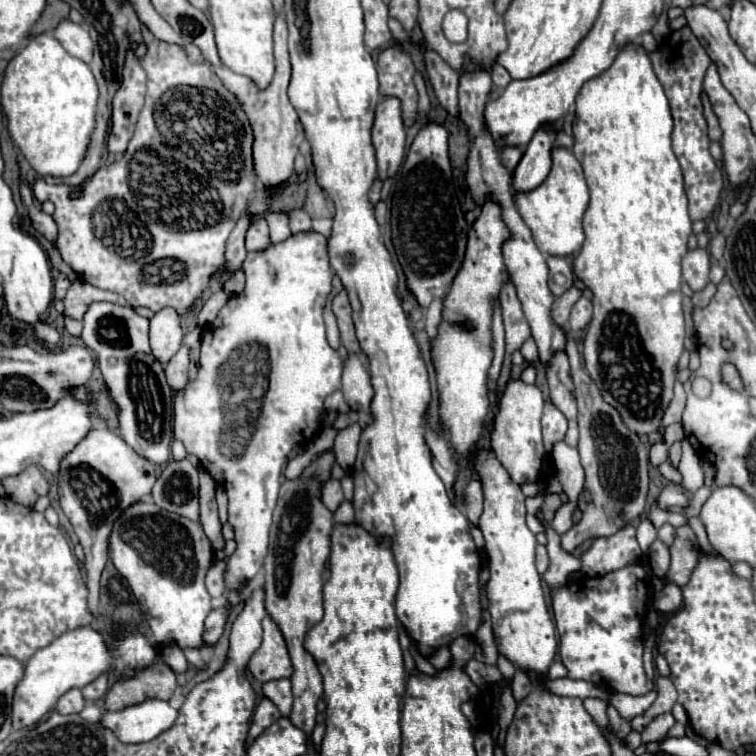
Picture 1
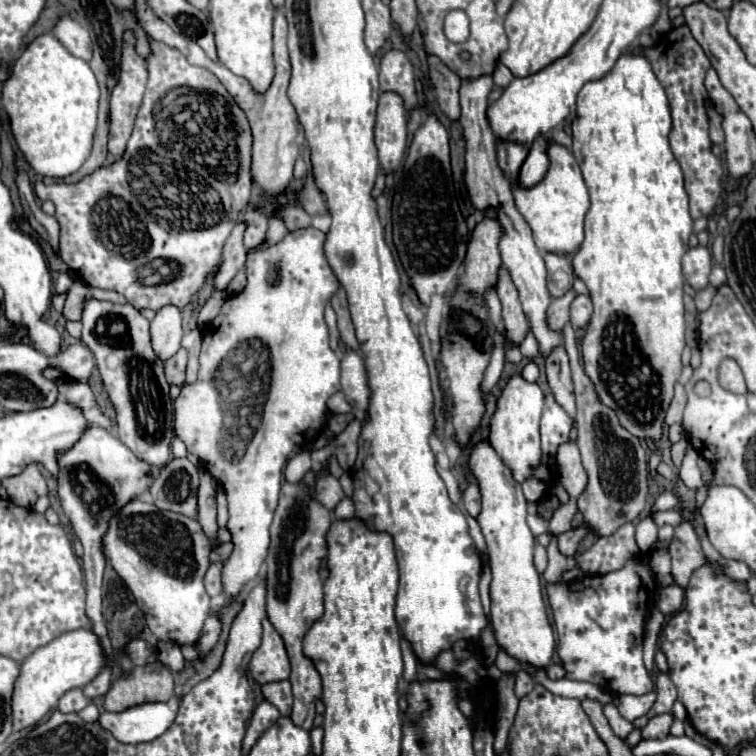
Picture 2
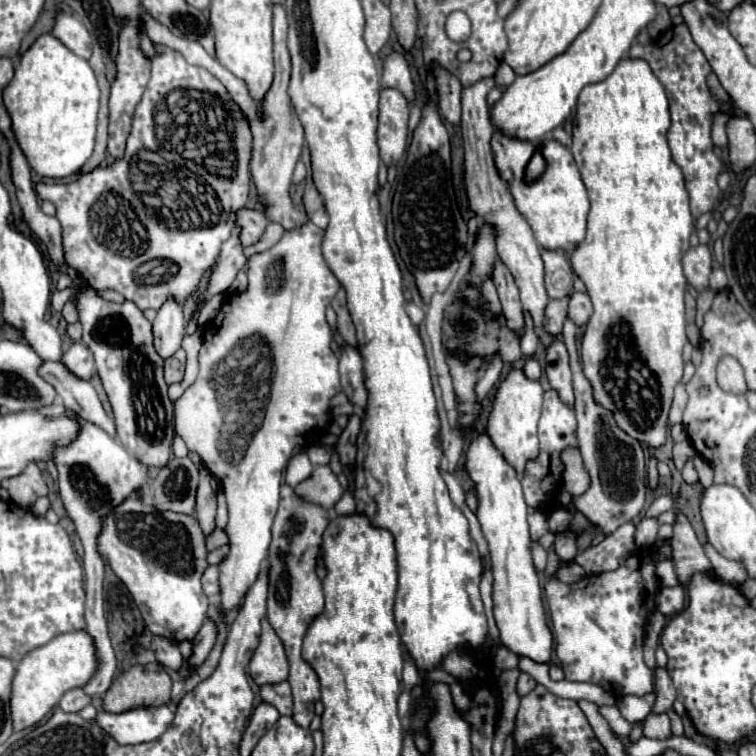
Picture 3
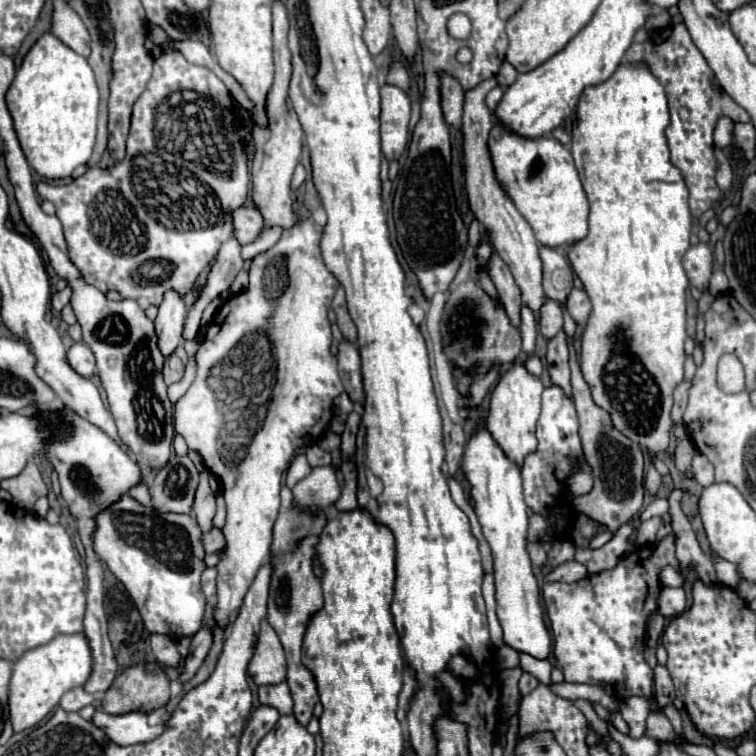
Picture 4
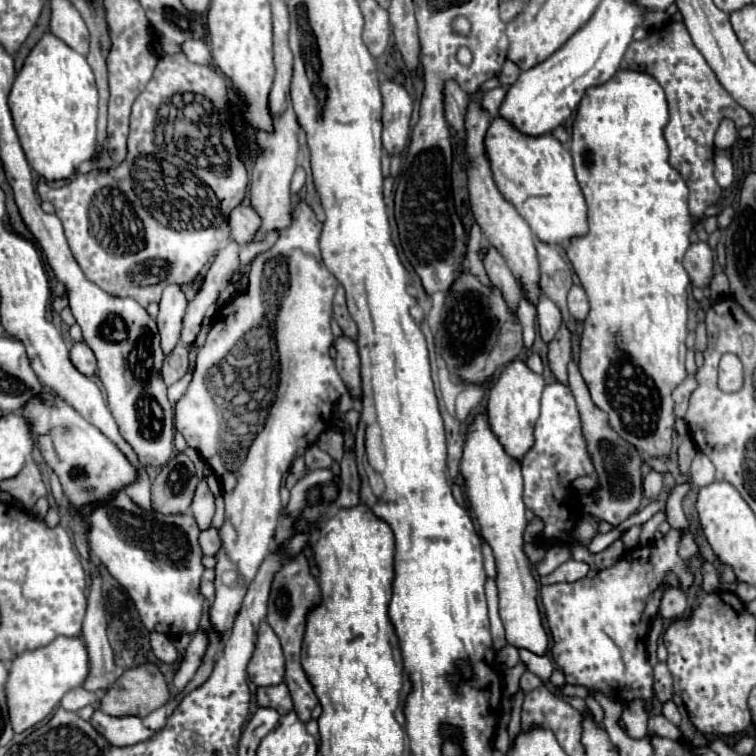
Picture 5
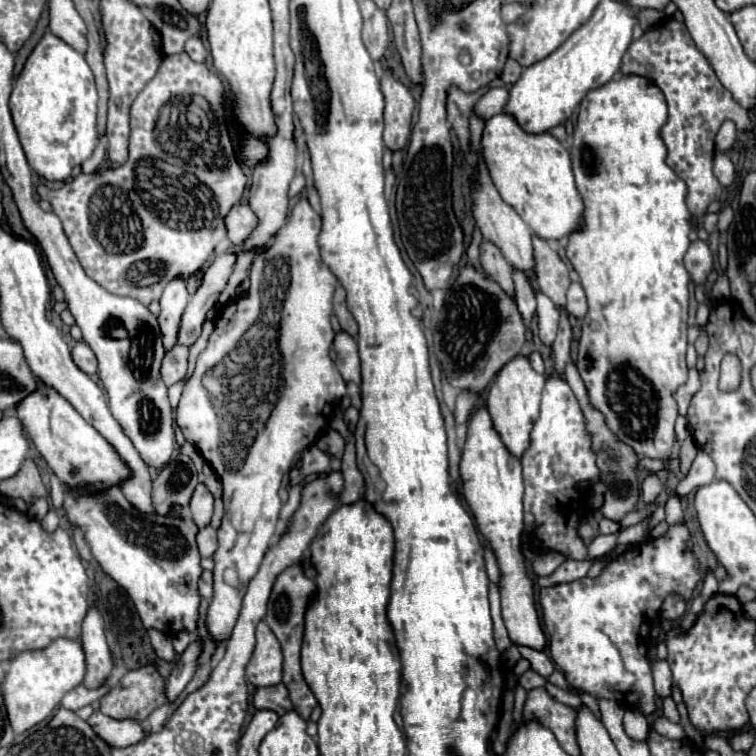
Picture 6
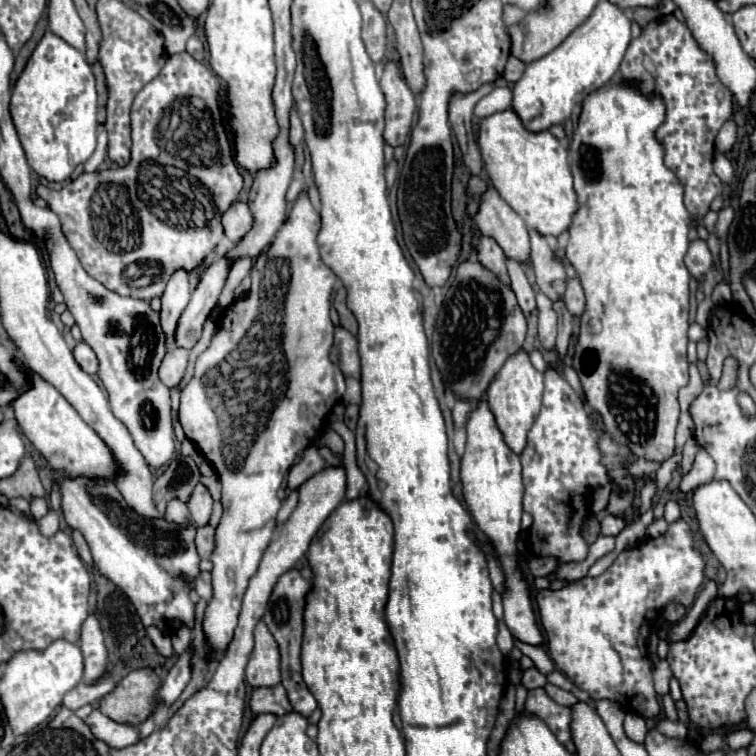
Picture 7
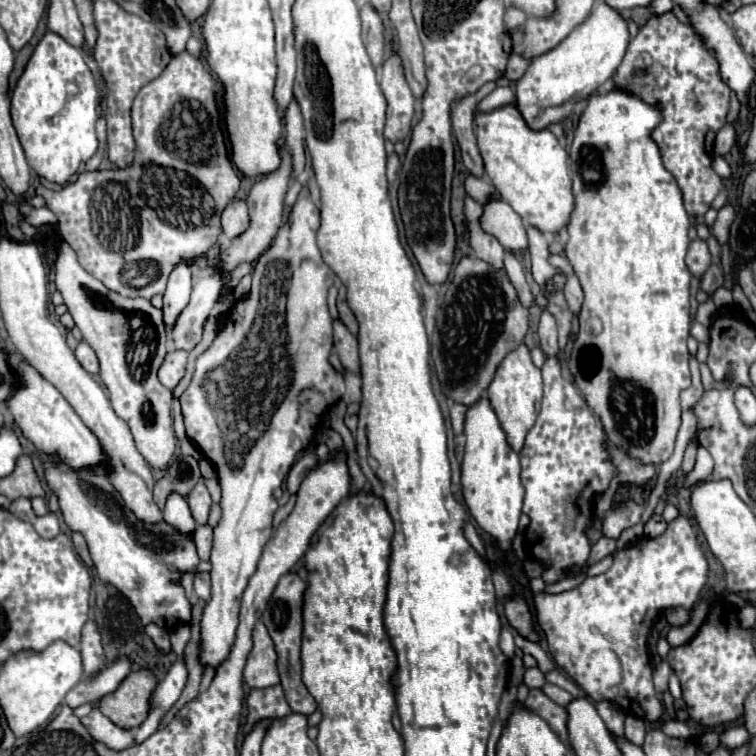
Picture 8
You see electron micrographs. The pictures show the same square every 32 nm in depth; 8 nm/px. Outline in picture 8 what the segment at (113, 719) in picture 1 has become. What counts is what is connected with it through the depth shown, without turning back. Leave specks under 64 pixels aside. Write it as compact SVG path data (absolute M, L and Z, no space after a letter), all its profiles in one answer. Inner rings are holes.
M94 708L88 716L82 718L82 724L88 728L88 732L102 744L106 744L112 750L124 750L134 744L134 732L128 728L116 726L112 720L108 720L98 708Z

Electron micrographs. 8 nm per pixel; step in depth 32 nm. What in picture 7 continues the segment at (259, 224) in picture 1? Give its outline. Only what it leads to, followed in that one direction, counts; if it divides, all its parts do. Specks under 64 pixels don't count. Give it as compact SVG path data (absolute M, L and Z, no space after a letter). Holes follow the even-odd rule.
M244 202L232 204L232 206L228 208L228 212L222 216L224 232L226 232L226 236L228 236L234 244L238 244L238 242L244 238L244 234L252 228L252 224L254 224L252 212L250 212L248 204L244 204Z

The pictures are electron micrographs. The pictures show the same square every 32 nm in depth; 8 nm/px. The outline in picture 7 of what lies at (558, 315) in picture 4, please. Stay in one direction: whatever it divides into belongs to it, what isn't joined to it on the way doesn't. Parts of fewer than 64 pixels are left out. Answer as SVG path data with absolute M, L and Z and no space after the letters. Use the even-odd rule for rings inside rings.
M542 292L536 294L538 300L538 336L544 348L554 350L554 342L556 342L556 312L552 308L552 300L548 296L544 296Z

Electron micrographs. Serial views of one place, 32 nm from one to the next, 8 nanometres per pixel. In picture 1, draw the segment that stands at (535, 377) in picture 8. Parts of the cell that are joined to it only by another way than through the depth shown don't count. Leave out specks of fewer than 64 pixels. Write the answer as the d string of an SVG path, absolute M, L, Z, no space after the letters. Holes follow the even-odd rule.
M510 380L500 402L500 412L494 418L492 452L496 454L500 464L508 470L510 480L518 486L528 484L528 480L536 480L536 476L540 476L540 468L548 464L542 444L542 426L540 426L542 408L544 408L544 398L536 386L528 386L522 380Z

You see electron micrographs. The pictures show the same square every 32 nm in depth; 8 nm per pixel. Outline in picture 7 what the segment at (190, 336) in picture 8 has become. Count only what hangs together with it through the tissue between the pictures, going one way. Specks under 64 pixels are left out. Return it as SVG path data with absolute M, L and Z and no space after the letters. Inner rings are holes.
M218 256L210 266L202 264L195 269L199 272L199 283L192 292L186 310L180 316L176 328L176 346L190 350L198 342L206 318L210 316L212 308L218 304L218 296L226 284L230 266L232 260L228 256Z

